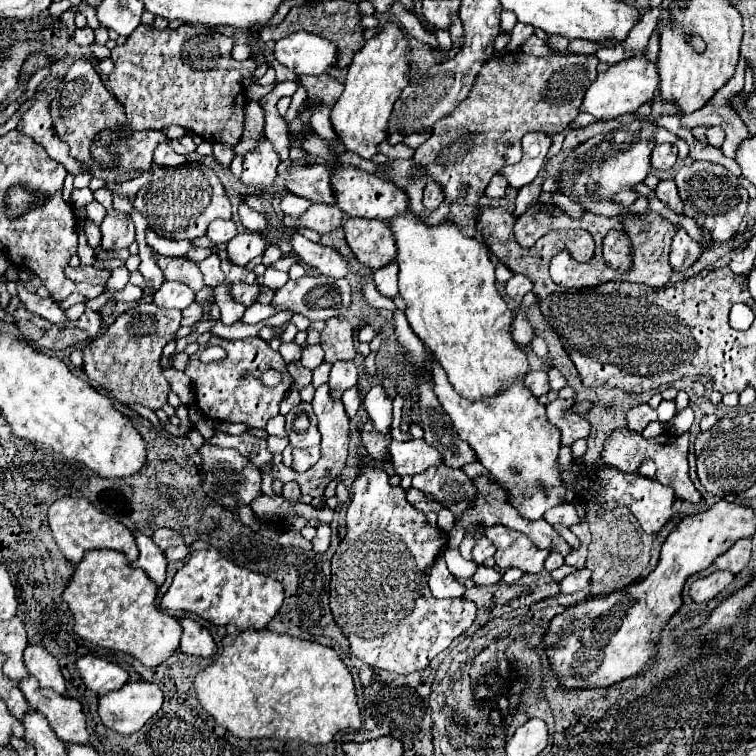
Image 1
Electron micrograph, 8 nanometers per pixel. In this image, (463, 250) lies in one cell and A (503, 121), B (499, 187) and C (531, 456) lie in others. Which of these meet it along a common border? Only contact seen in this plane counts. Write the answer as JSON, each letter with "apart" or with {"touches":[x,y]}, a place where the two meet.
{"A":{"touches":[460,228]},"B":"apart","C":{"touches":[467,397]}}

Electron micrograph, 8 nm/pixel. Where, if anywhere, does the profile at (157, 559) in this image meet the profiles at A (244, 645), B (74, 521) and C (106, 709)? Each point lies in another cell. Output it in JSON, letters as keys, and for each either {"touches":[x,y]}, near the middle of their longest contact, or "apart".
{"A":"apart","B":{"touches":[136,547]},"C":"apart"}

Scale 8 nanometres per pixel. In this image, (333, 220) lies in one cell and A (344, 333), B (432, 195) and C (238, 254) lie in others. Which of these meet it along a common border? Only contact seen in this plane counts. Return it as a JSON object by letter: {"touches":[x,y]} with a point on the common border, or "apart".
{"A":"apart","B":"apart","C":"apart"}

